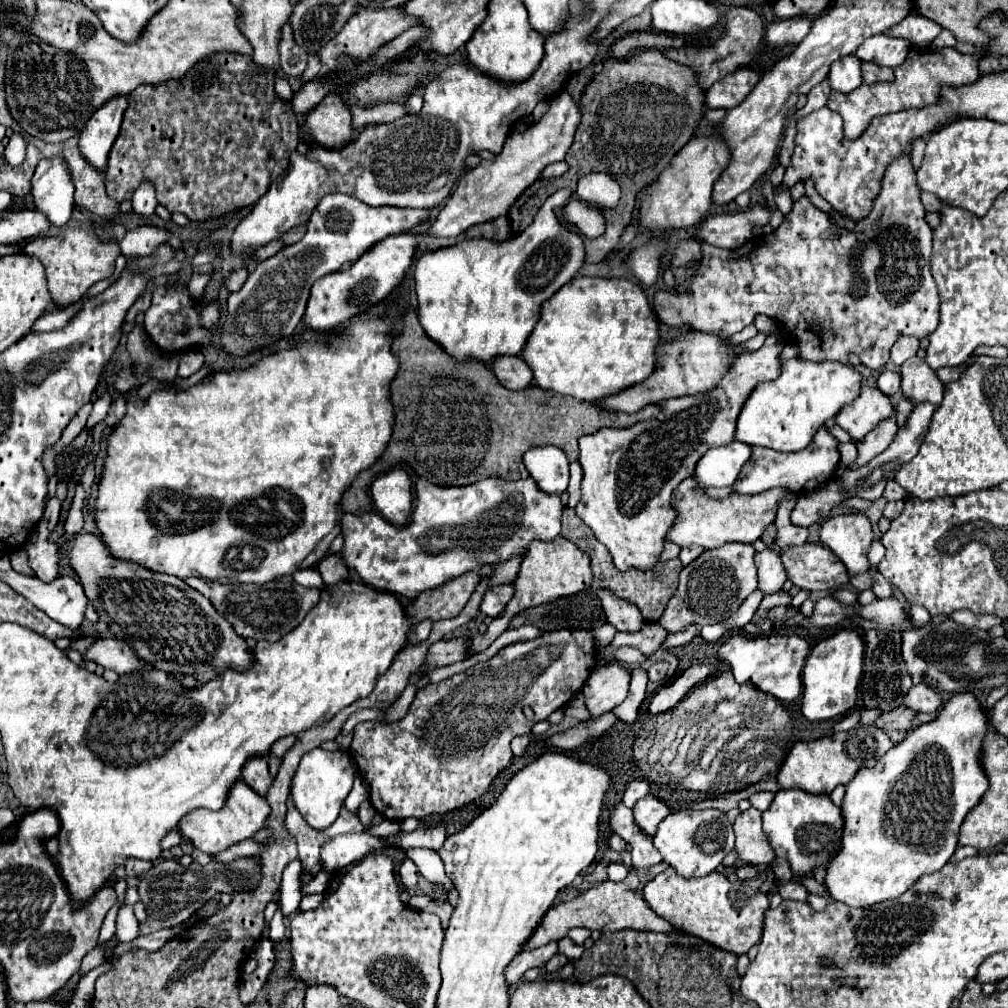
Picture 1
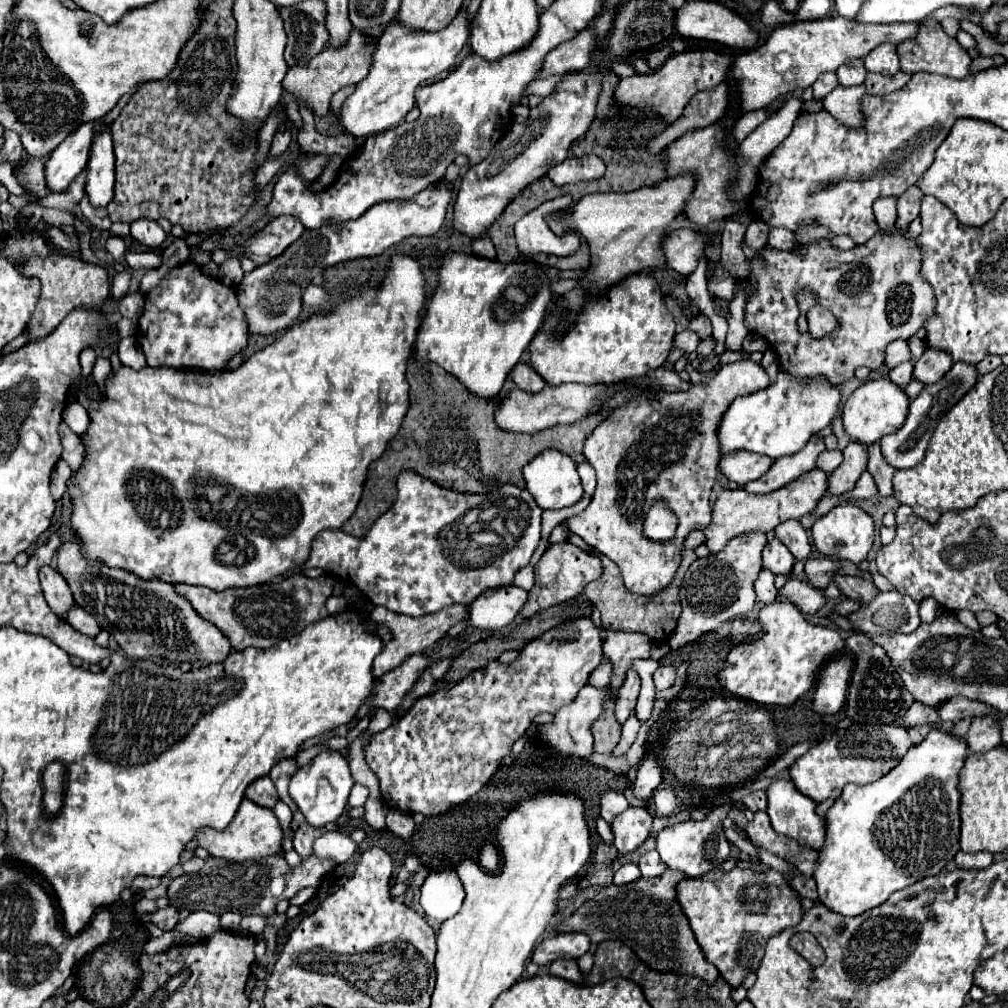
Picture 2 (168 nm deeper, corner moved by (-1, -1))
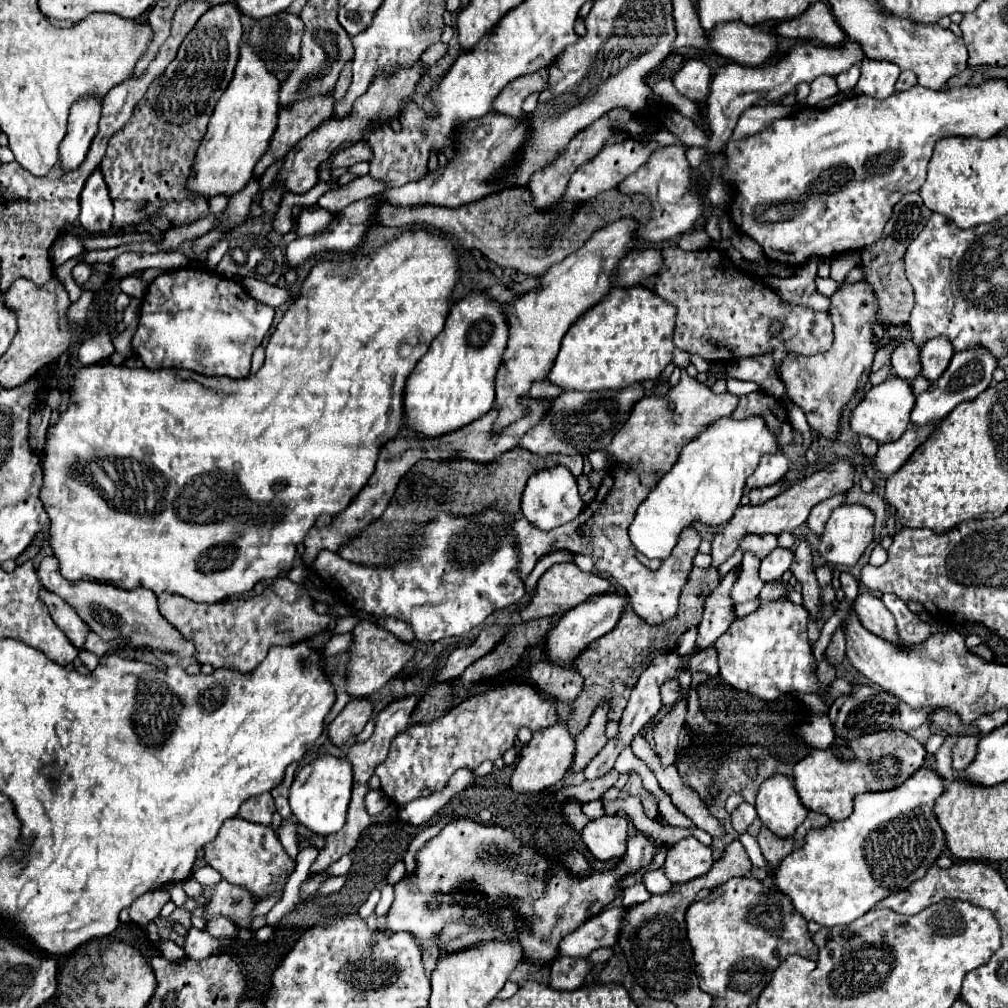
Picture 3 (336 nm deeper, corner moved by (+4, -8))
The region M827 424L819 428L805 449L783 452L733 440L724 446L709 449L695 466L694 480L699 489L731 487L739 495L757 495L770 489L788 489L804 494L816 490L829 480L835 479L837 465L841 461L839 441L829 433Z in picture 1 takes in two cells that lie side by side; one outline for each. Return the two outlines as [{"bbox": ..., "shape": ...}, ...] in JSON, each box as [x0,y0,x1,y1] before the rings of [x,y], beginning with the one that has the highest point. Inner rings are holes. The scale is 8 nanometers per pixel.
[{"bbox":[731,424,841,495],"shape":[[[827,424],[819,428],[805,449],[794,452],[783,452],[767,447],[751,446],[751,456],[743,465],[741,472],[731,489],[739,495],[757,495],[770,489],[788,489],[793,493],[804,494],[816,490],[829,480],[835,479],[837,465],[841,461],[839,441],[829,433]]]},{"bbox":[694,440,751,491],"shape":[[[737,440],[712,447],[697,462],[694,480],[703,491],[708,487],[731,487],[750,456],[751,446]]]}]

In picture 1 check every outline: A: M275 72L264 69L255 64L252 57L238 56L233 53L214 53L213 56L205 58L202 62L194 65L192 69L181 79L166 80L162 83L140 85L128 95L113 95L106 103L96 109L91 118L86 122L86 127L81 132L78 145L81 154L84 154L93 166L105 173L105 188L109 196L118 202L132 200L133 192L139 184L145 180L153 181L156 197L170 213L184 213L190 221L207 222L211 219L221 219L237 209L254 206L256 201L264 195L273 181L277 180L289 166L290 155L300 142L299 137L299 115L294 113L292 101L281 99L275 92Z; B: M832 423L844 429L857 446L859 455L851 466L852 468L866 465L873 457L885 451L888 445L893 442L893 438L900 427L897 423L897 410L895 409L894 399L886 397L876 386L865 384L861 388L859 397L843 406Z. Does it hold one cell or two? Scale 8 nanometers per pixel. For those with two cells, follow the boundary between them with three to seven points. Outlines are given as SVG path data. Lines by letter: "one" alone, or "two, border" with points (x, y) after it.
A: two, border (128, 95), (127, 106), (122, 115), (118, 132), (108, 152), (105, 169)
B: two, border (895, 409), (888, 417), (855, 442)

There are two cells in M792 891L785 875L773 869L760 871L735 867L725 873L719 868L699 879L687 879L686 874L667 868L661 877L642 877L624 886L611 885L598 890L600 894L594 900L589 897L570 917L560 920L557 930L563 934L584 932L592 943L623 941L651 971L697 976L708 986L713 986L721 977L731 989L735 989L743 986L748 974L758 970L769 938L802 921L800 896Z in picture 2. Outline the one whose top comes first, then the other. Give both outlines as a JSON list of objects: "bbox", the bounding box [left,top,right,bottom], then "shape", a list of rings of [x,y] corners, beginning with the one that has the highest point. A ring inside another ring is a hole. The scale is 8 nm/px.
[{"bbox":[676,867,802,989],"shape":[[[738,867],[727,873],[714,869],[699,879],[684,879],[676,886],[677,900],[706,961],[717,968],[731,989],[743,986],[746,976],[758,970],[769,938],[802,921],[800,896],[792,891],[785,875],[777,870]]]},{"bbox":[557,868,720,986],"shape":[[[667,868],[661,877],[642,877],[624,886],[604,887],[598,890],[597,893],[600,894],[594,900],[589,897],[570,917],[560,920],[557,930],[563,934],[584,932],[592,943],[623,941],[651,971],[697,976],[706,985],[713,986],[720,974],[711,962],[706,961],[689,920],[677,900],[676,886],[684,879],[687,879],[686,874]]]}]

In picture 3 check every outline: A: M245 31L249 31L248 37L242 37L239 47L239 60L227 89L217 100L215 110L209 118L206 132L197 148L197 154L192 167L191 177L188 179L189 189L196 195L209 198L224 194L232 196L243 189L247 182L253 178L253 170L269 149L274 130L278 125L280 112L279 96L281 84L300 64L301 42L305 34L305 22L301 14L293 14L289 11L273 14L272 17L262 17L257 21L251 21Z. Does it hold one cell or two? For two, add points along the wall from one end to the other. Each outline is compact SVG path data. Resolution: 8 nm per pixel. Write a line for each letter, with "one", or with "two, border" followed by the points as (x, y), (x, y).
A: two, border (247, 38), (247, 41), (264, 60), (265, 66), (282, 81)

